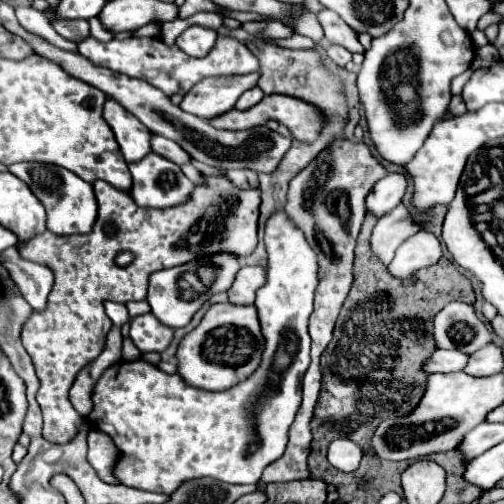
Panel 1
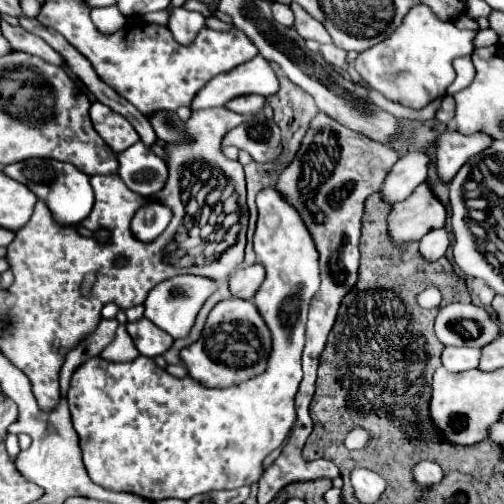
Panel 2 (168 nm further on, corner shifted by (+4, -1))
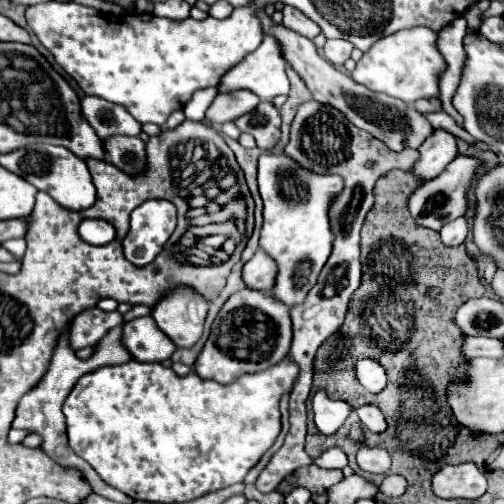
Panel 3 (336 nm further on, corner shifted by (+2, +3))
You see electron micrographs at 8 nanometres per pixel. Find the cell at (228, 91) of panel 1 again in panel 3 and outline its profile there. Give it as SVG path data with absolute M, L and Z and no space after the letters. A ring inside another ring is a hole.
M263 37L263 43L259 45L259 49L255 49L253 53L249 53L249 57L245 57L245 61L241 61L235 69L231 69L229 73L223 75L223 81L219 83L219 91L235 91L235 89L249 89L255 95L259 95L261 99L271 101L277 95L287 95L289 93L289 79L285 75L287 71L287 61L281 53L281 45L275 37Z

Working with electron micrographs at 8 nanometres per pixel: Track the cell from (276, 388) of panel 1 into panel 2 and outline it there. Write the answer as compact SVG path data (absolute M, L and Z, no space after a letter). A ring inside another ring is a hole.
M263 189L257 195L257 209L259 219L253 245L257 261L267 269L267 279L257 289L253 303L265 319L273 339L267 369L261 375L233 387L207 389L191 377L177 379L167 375L155 365L153 359L143 355L129 363L111 363L101 357L85 361L73 373L69 389L71 399L67 401L71 403L71 417L79 435L83 463L89 477L97 485L111 491L129 491L151 501L169 497L187 501L197 493L207 493L213 489L253 485L263 475L263 459L285 441L287 433L295 425L295 393L303 379L301 351L305 343L307 307L319 289L319 257L299 213L275 189Z

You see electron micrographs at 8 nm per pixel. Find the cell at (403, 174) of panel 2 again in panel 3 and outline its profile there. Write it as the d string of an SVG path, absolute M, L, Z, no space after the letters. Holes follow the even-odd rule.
M435 129L435 133L427 137L427 141L419 147L419 153L421 159L413 171L421 179L429 181L457 157L457 137L445 129Z

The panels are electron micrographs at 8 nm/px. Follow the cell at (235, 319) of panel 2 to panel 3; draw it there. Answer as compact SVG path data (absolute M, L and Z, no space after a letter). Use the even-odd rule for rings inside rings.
M241 289L221 307L211 335L197 357L195 373L203 379L217 383L233 383L239 375L263 371L277 365L291 345L291 319L289 307L265 291Z

